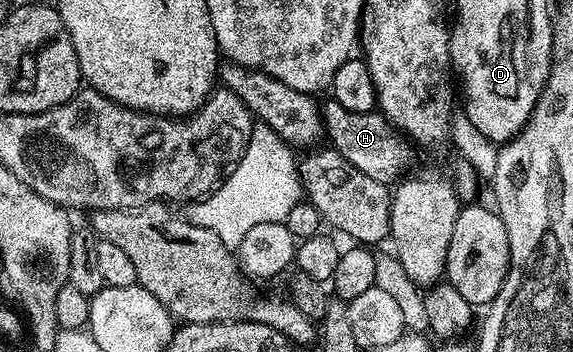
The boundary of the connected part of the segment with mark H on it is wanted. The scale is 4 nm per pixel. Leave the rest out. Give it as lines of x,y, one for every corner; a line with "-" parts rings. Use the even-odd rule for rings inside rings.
334,100
322,103
323,125
326,137
331,138
330,145
353,168
365,172
372,180
395,184
408,173
411,166
411,150
413,146
400,131
396,130
382,114
372,112
362,114
361,112
349,112
349,108
341,108
-
407,170
407,171
406,171

